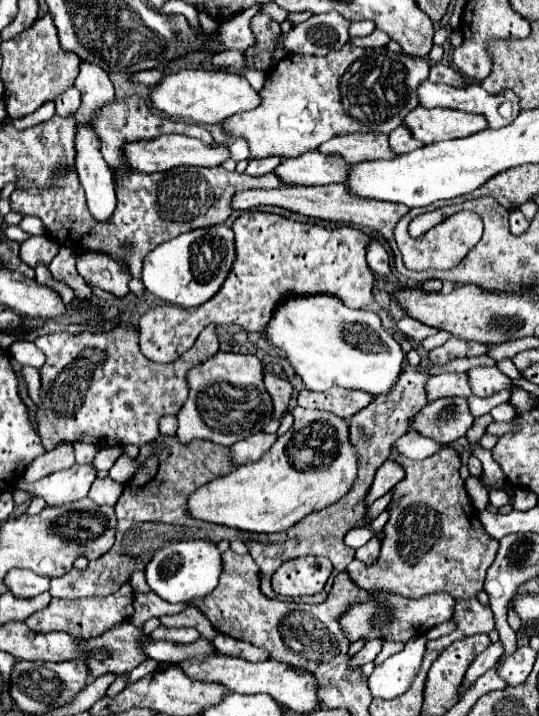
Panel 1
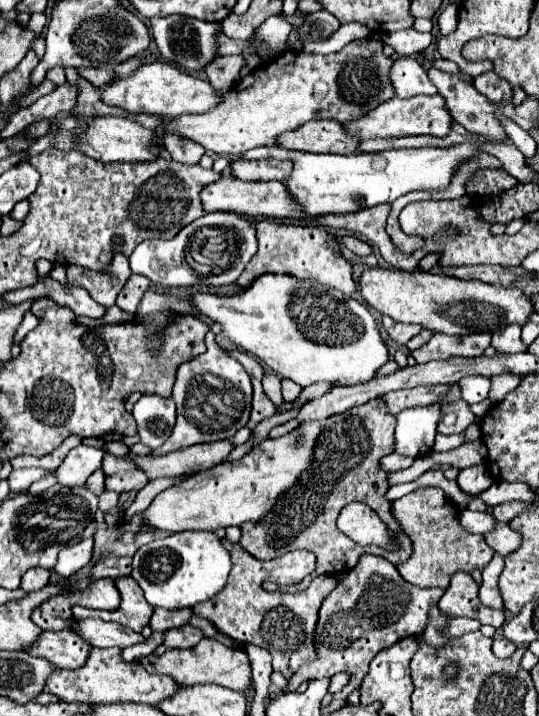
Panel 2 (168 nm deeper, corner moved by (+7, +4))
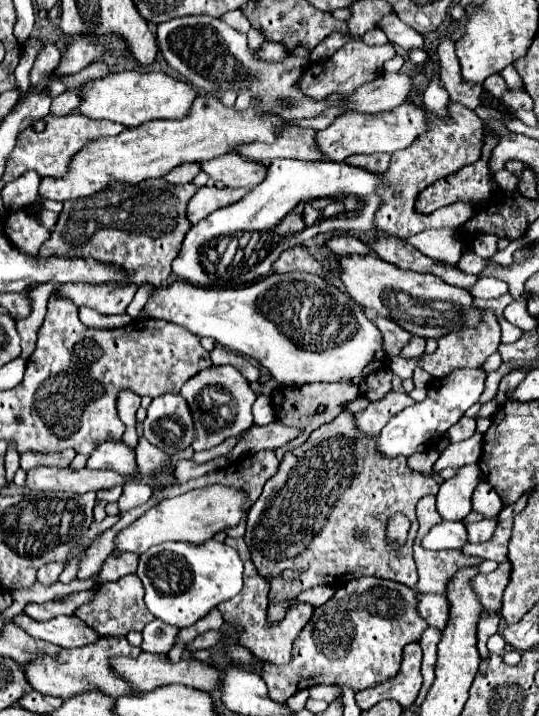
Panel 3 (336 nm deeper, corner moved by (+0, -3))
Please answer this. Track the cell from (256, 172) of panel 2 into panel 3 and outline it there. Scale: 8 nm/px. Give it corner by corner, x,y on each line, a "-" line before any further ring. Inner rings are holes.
237,154
217,156
199,166
211,180
221,180
229,188
253,188
265,178
265,166
239,158

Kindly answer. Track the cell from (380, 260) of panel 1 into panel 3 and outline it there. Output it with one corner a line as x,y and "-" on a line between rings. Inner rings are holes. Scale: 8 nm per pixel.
341,234
341,236
333,236
327,240
327,248
333,250
335,254
369,254
369,248
365,242
361,242
357,236
353,234

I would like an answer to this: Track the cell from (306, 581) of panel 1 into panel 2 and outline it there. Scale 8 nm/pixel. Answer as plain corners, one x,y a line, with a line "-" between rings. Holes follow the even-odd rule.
226,543
232,557
232,571
222,593
210,601
194,605
194,613
208,619
220,633
232,637
238,643
254,643
266,647
274,659
274,671
280,671
290,679
302,665
308,665
316,657
314,629
318,623
318,609
336,585
332,575
316,577
306,591
300,593
266,593
262,584
266,581
282,587
300,583
316,569
316,557
310,551
290,551
282,557
260,561
246,553
238,543
-
252,625
252,627
250,627
-
256,627
256,629
254,629

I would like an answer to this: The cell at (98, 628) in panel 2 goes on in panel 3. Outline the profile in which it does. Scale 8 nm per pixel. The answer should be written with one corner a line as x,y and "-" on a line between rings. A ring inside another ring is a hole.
17,614
13,618
13,624
21,626
21,630
25,630
29,636
47,640
61,648
81,648
99,640
97,632
93,632
89,626
85,626
85,622
77,620
75,616
57,616
47,622
37,622
27,614

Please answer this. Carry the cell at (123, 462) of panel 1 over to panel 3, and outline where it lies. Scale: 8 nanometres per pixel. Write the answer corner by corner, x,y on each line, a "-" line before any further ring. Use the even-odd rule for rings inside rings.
211,366
207,370
197,372
189,382
183,384
181,396
189,402
195,420
197,440
191,444
193,450
207,450
219,446
223,440
239,436
241,432
253,426
251,406
257,396
251,390
249,382
233,366

